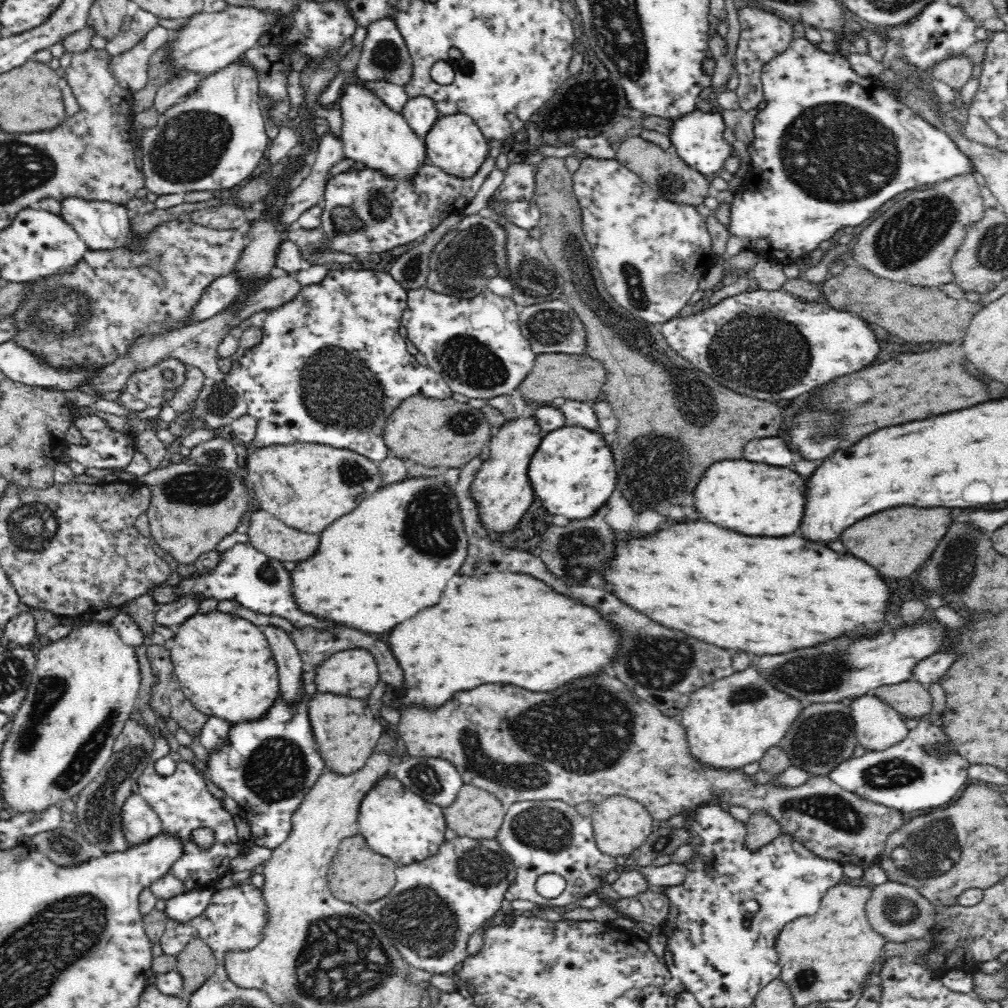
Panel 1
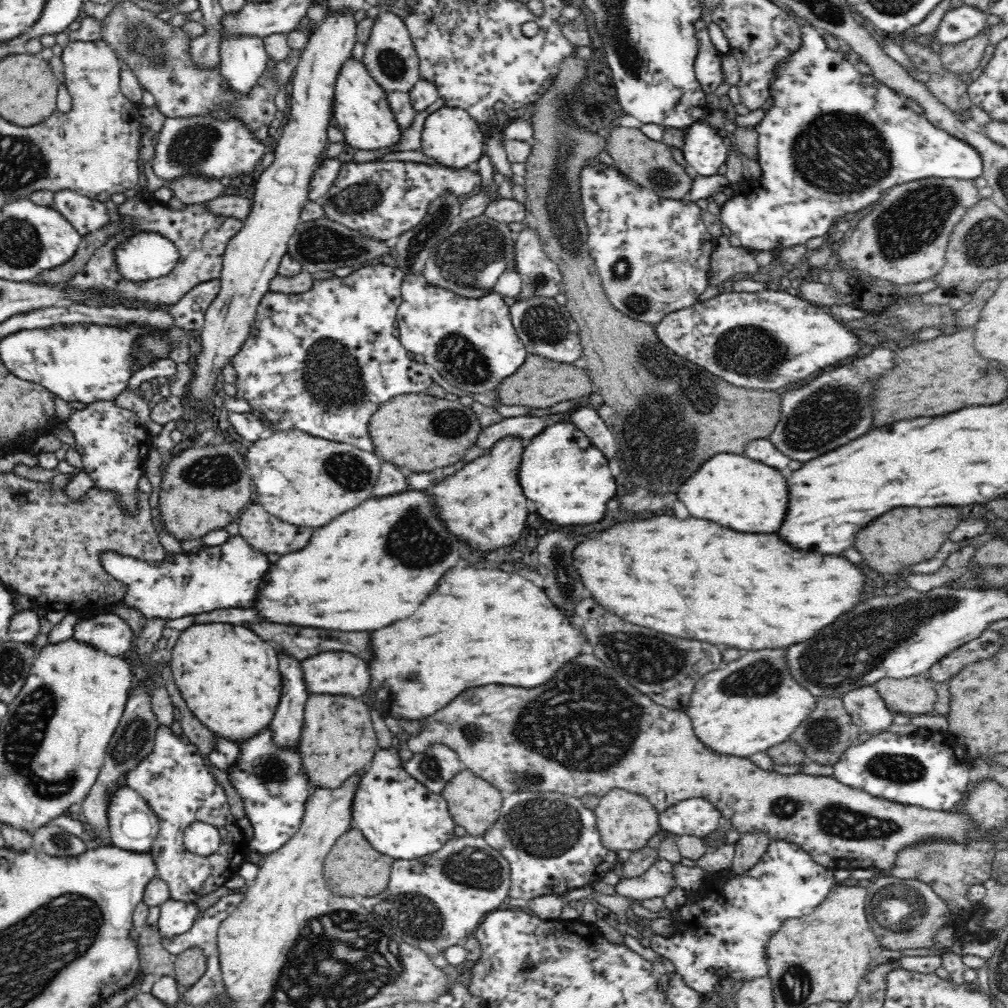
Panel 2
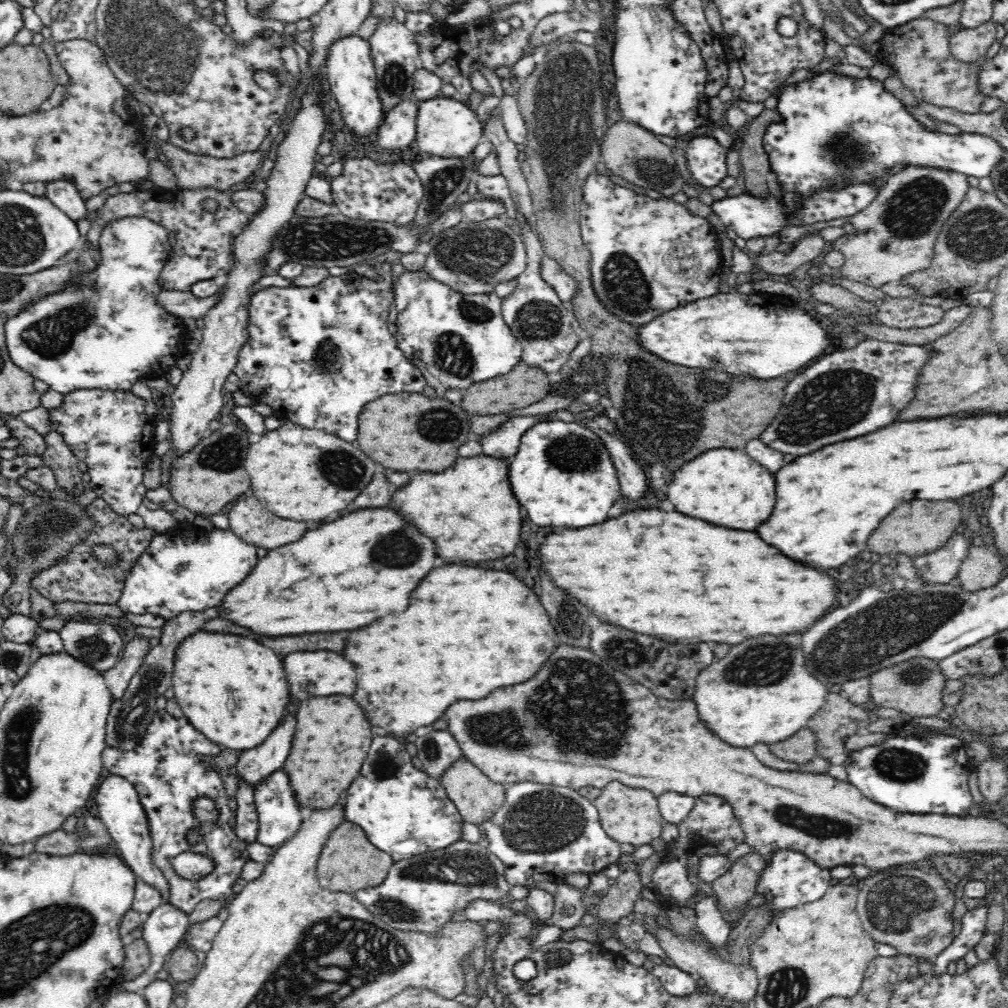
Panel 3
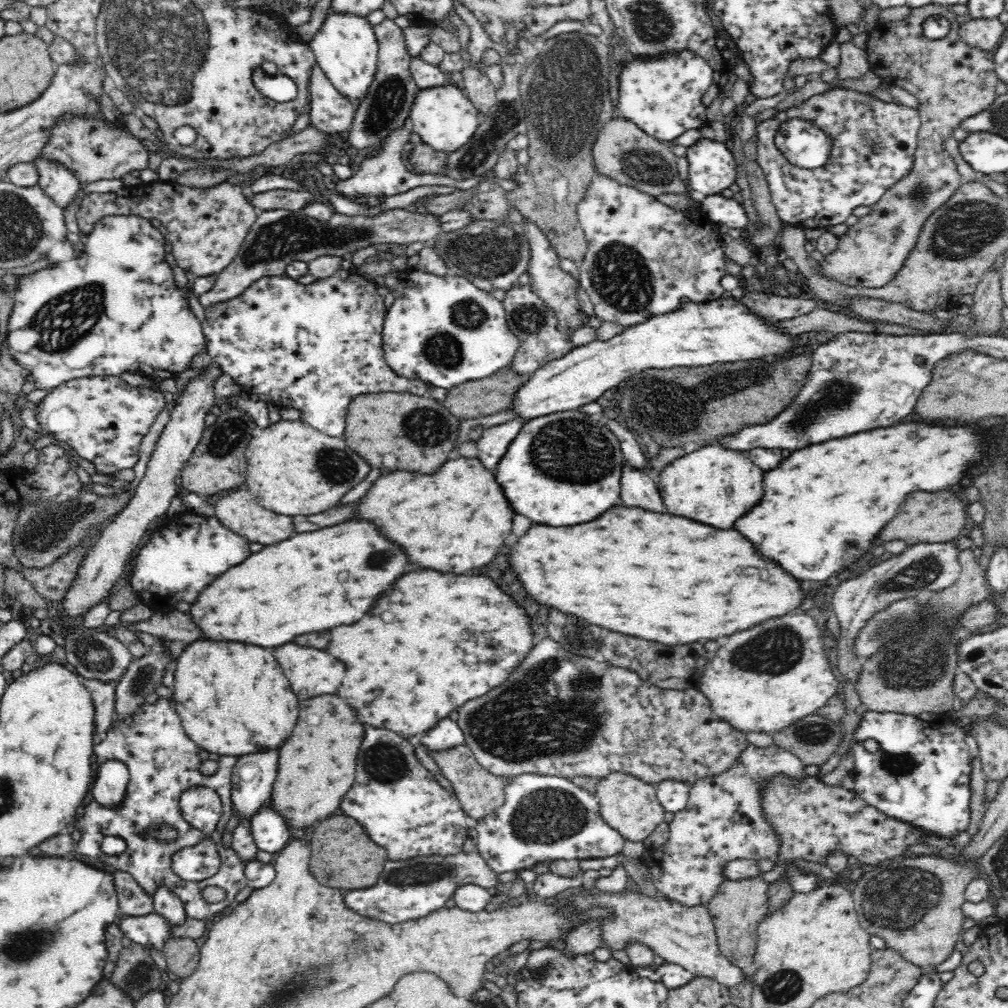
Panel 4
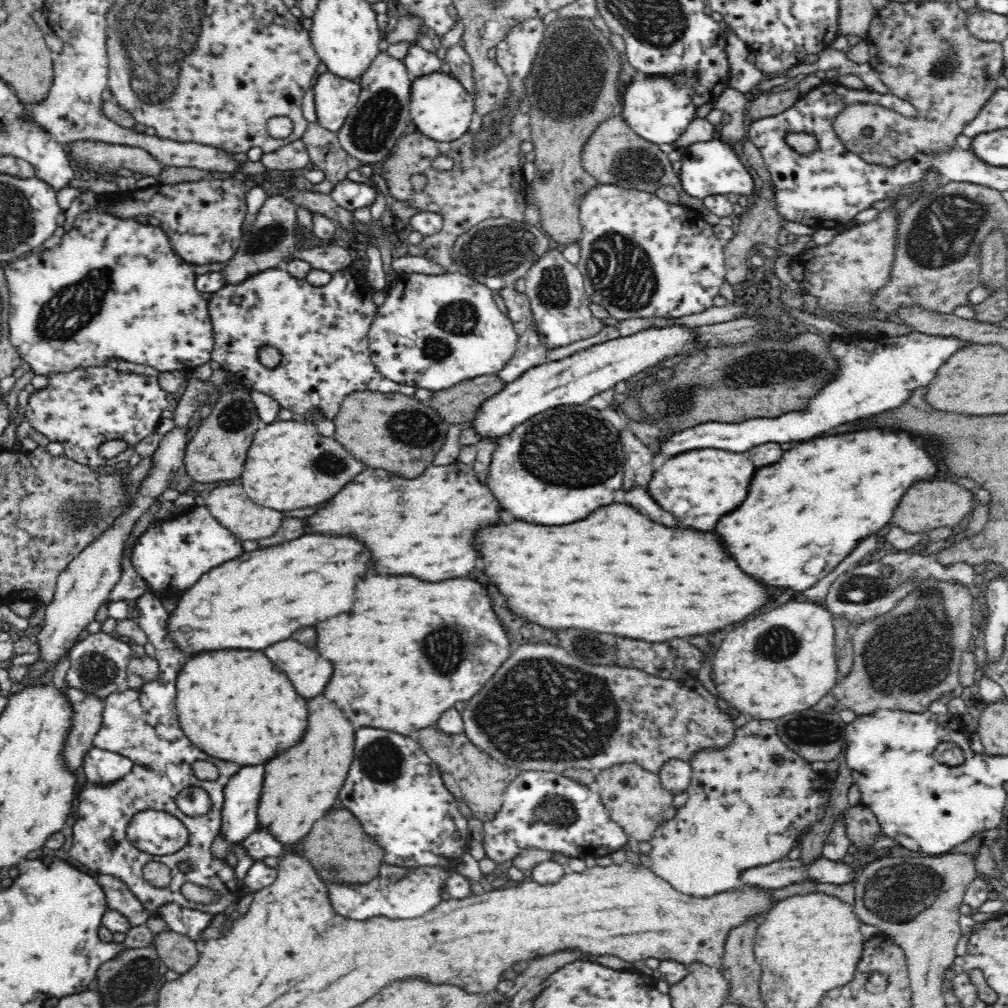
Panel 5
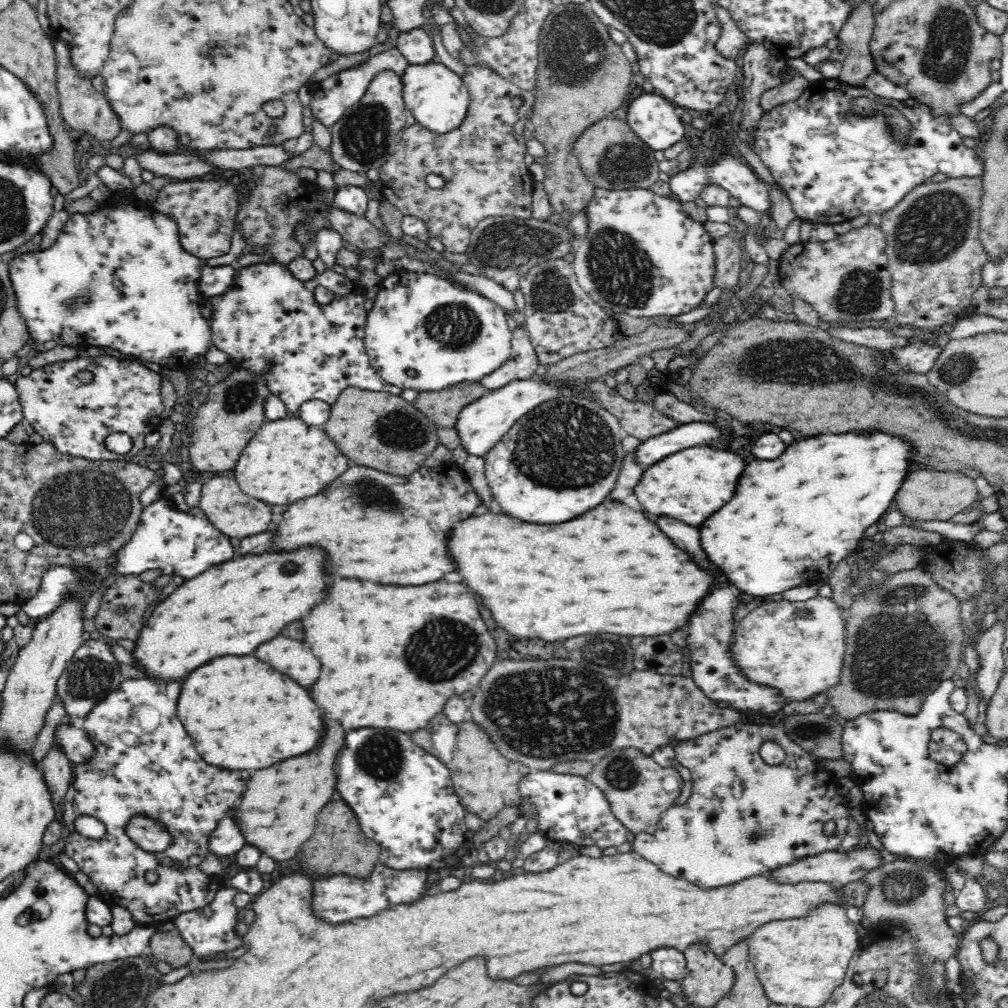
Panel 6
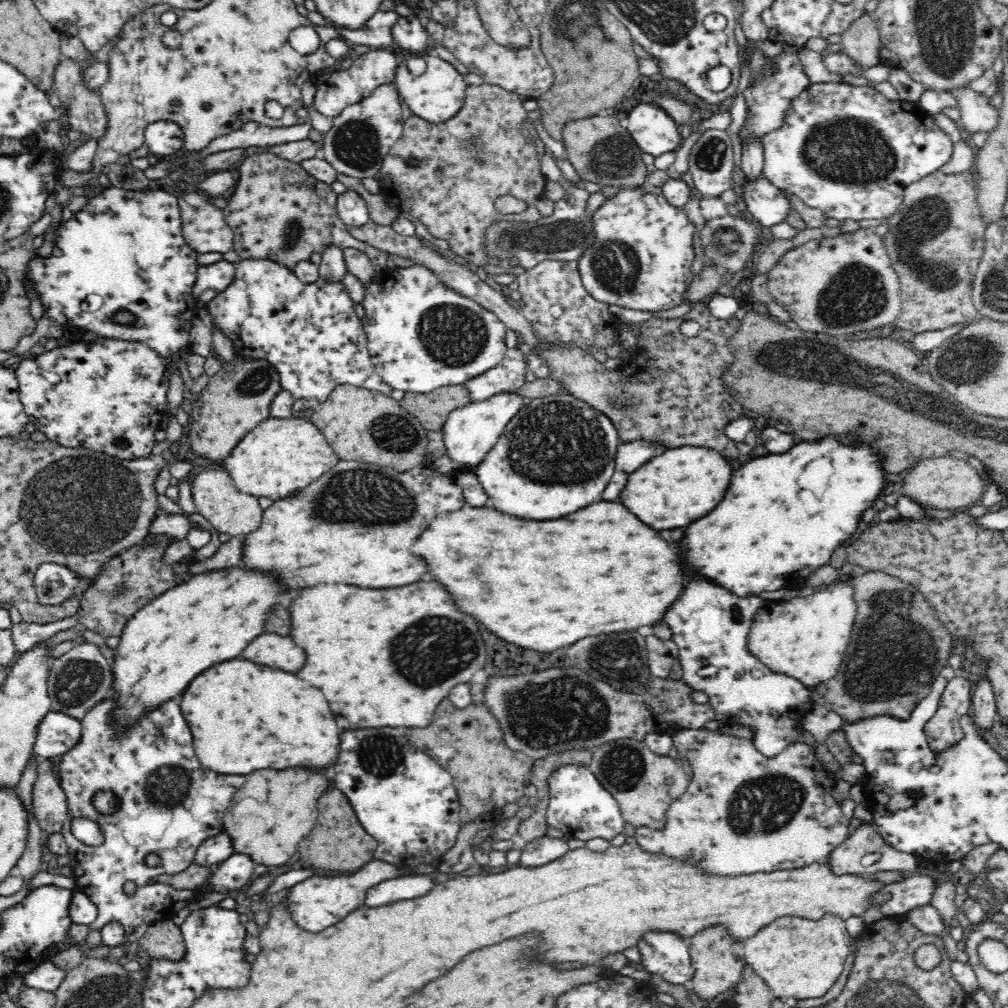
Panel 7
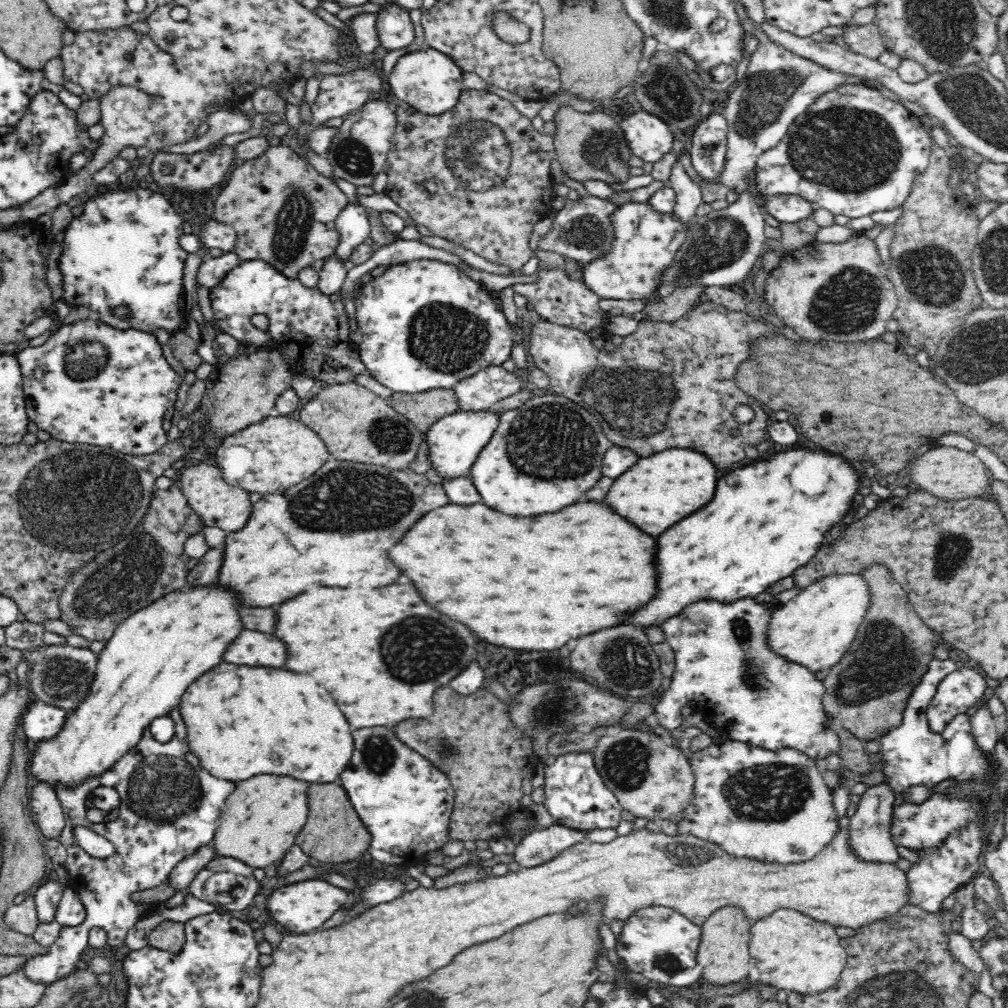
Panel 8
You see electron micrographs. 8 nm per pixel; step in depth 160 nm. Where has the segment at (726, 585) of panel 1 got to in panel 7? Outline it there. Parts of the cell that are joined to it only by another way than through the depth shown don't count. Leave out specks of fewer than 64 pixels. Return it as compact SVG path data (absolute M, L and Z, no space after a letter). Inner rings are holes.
M618 502L590 504L590 506L574 512L572 516L566 516L566 518L560 518L560 520L546 520L546 522L520 520L520 518L502 514L502 512L492 510L492 508L462 508L458 512L446 512L446 514L440 514L438 518L434 518L432 524L428 526L428 530L420 536L418 544L414 544L412 550L416 554L422 554L422 558L428 564L430 574L440 584L444 584L448 588L452 598L456 602L460 602L458 606L466 614L470 614L472 618L478 618L492 634L500 636L502 640L516 644L516 646L522 646L522 648L538 650L538 652L552 652L552 650L558 650L562 646L570 646L570 644L574 644L574 642L578 642L586 636L638 630L640 626L656 626L658 622L662 622L668 606L674 604L686 588L686 578L682 576L682 566L680 566L680 560L678 560L678 554L674 552L674 548L660 536L660 532L642 524L628 508L624 508Z

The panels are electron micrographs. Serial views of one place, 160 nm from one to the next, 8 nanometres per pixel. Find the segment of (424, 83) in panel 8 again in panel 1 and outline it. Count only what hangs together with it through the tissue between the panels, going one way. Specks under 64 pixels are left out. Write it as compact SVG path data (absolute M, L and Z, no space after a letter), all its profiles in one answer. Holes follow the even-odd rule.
M456 114L441 117L424 138L431 164L456 178L472 178L495 149L470 116Z

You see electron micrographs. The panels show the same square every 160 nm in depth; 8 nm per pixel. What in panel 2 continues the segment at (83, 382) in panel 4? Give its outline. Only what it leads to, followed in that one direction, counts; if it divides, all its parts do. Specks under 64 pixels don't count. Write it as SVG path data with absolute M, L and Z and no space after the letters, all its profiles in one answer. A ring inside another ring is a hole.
M97 400L83 410L75 410L67 420L67 427L76 439L72 447L82 458L83 470L90 475L95 487L117 492L122 507L136 513L138 481L146 473L149 452L153 448L147 426L138 422L132 410L118 408L114 401Z

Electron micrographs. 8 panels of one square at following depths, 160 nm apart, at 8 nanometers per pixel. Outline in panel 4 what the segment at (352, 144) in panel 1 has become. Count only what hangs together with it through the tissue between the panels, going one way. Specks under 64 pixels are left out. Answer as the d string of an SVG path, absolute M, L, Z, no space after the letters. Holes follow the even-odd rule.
M331 13L309 43L309 48L334 88L344 97L362 104L377 71L379 52L377 37L368 20L360 16L337 16Z

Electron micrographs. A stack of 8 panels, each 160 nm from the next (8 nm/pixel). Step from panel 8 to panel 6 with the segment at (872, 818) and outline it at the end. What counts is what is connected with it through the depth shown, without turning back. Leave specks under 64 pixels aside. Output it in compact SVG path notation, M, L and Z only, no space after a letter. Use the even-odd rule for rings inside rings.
M868 845L866 848L854 850L847 853L838 851L826 851L816 854L816 856L804 856L800 860L794 860L790 864L778 866L774 870L768 870L763 874L770 877L772 881L778 881L780 884L796 884L799 882L825 882L835 884L838 887L861 880L862 876L868 874L870 870L882 865L880 862L880 852L874 847Z

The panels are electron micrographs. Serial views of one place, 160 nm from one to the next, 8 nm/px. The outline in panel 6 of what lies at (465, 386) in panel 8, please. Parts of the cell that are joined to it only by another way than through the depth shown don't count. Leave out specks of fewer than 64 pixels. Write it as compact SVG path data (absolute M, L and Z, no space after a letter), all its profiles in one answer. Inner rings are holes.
M525 323L518 324L511 338L511 357L500 368L481 379L481 385L487 390L502 388L512 380L526 380L535 372L541 362L535 353Z

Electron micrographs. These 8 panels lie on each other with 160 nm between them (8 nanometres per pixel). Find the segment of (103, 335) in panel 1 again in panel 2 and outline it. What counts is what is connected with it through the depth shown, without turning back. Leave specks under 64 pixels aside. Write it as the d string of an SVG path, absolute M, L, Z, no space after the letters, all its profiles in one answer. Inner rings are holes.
M138 196L130 197L123 204L118 205L118 212L121 216L135 216L139 223L134 225L129 232L122 231L118 233L115 237L108 239L106 246L98 248L94 251L94 254L90 257L90 260L86 263L83 270L78 274L75 274L67 282L61 284L66 291L78 291L79 294L89 294L90 299L79 299L78 301L68 301L67 303L62 303L62 305L71 305L72 303L76 305L88 305L94 307L115 307L115 306L125 306L126 303L132 303L130 307L144 307L144 305L138 304L148 304L153 307L162 308L162 306L168 306L176 304L185 294L188 294L192 288L201 282L208 282L209 280L218 279L221 276L223 267L223 257L228 248L228 243L233 239L233 236L242 228L244 221L238 220L230 217L218 217L212 215L204 203L187 205L185 210L173 210L167 205L155 202L143 202L138 199ZM138 233L158 233L162 237L172 241L176 246L179 253L179 259L176 266L163 277L156 277L153 279L146 279L142 281L130 280L129 278L123 278L121 272L119 271L118 262L115 262L116 250L122 246L121 244L126 242L131 236L137 235Z

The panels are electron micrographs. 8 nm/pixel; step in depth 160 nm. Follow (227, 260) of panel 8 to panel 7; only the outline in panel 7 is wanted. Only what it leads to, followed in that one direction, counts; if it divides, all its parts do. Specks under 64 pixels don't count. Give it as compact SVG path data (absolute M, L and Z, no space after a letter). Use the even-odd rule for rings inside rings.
M222 259L220 262L207 266L199 266L193 295L197 303L207 303L219 292L222 292L233 281L235 264Z

